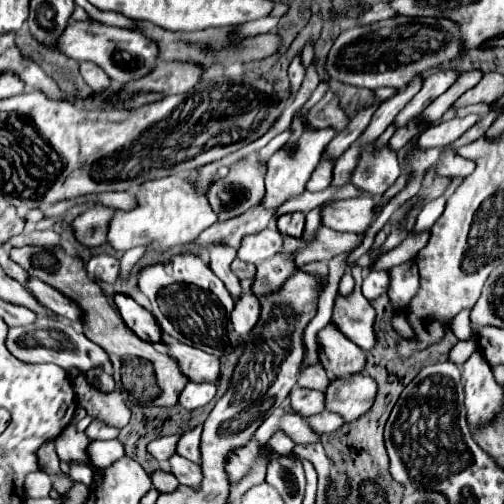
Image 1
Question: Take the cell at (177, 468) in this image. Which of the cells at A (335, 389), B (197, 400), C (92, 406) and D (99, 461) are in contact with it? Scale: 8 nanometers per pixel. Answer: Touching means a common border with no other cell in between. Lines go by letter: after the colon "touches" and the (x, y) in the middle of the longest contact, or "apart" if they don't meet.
A: apart
B: apart
C: apart
D: apart

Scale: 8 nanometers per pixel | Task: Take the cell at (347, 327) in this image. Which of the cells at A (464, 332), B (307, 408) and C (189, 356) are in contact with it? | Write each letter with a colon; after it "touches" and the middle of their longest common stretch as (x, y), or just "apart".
A: apart
B: apart
C: apart

